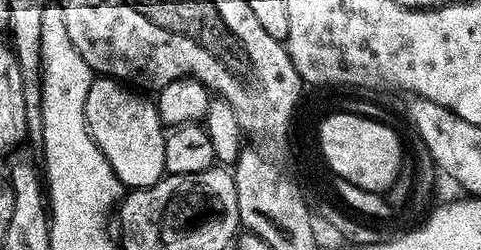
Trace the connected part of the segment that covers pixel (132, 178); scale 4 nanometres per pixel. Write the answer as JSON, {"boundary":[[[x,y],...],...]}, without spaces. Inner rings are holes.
{"boundary":[[[97,76],[87,90],[85,124],[99,150],[107,158],[111,170],[126,189],[150,188],[155,186],[165,170],[166,125],[157,113],[156,103],[148,95],[126,86],[111,76]]]}

